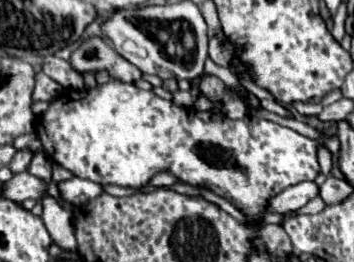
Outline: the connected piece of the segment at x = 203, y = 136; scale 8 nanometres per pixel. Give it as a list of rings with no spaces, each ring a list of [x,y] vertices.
[[[108,81],[104,87],[96,87],[96,89],[82,89],[82,91],[66,91],[62,93],[56,101],[50,103],[48,111],[40,117],[42,123],[38,123],[38,137],[44,145],[44,151],[46,155],[50,153],[50,159],[56,161],[58,165],[62,165],[64,169],[68,169],[72,175],[76,177],[82,177],[82,179],[90,179],[94,183],[100,183],[100,185],[106,185],[106,183],[114,183],[114,185],[120,185],[120,187],[142,187],[146,185],[156,173],[172,173],[180,183],[186,183],[186,185],[200,185],[200,181],[204,181],[204,187],[210,189],[212,193],[228,199],[236,209],[240,209],[246,217],[246,223],[252,225],[252,227],[260,227],[260,201],[270,201],[274,195],[278,195],[278,191],[284,191],[286,187],[290,185],[296,185],[300,181],[306,181],[306,179],[316,179],[318,173],[320,173],[320,167],[318,167],[318,161],[316,161],[316,141],[314,139],[308,139],[308,137],[302,137],[298,135],[296,131],[288,129],[288,127],[282,127],[278,123],[272,123],[272,121],[266,121],[266,119],[260,119],[260,117],[254,117],[254,115],[248,115],[246,119],[242,121],[234,121],[234,119],[228,119],[224,117],[224,113],[216,111],[216,109],[210,109],[210,111],[198,111],[198,109],[184,109],[184,107],[178,107],[176,103],[172,101],[166,101],[166,99],[160,99],[154,91],[142,91],[138,89],[136,85],[132,83],[120,83],[120,81]]]

